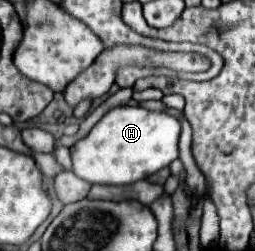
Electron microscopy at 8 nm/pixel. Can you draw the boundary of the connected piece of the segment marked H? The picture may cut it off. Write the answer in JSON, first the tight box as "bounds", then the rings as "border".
{"bounds":[71,107,181,185],"border":[[[113,107],[101,121],[71,147],[73,173],[89,183],[99,185],[129,185],[177,159],[177,141],[181,125],[175,117],[163,111],[147,111],[143,107]]]}

